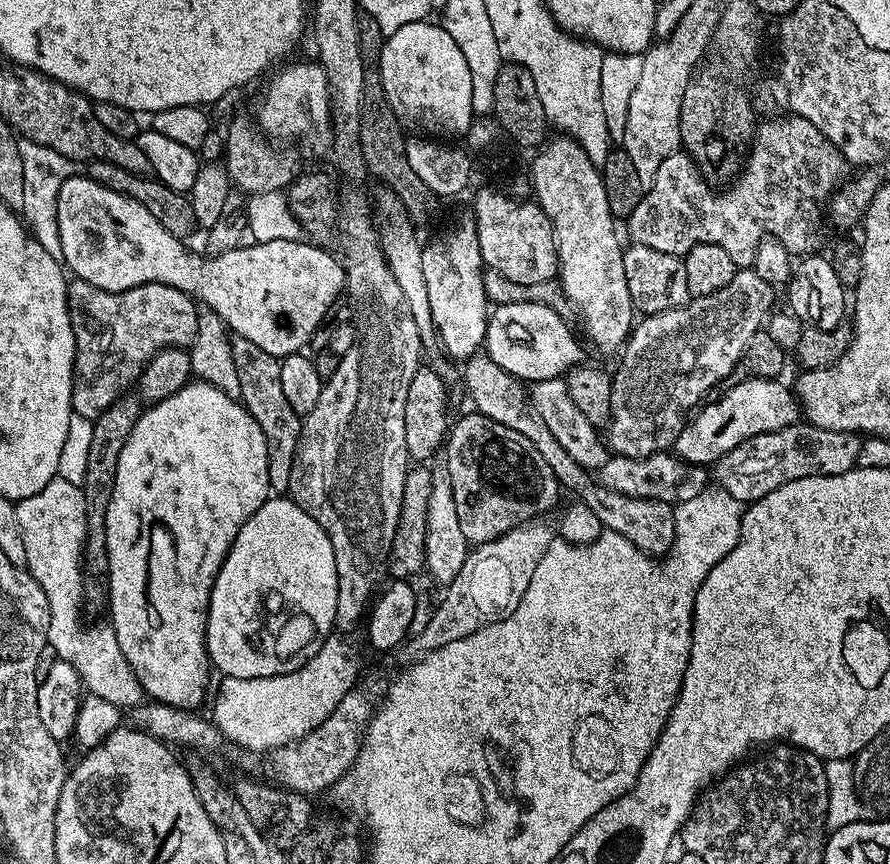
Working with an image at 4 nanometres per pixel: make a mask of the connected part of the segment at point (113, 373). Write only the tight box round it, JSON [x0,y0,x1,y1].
[68,279,200,421]

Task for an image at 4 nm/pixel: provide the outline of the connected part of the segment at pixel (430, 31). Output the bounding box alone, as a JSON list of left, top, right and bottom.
[380,19,474,134]

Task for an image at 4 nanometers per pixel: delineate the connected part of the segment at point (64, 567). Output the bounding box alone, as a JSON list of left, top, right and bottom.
[16,478,146,710]

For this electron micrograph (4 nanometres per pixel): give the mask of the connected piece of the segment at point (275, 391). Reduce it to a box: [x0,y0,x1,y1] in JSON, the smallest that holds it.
[231,335,302,494]

